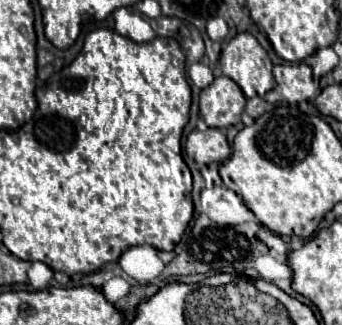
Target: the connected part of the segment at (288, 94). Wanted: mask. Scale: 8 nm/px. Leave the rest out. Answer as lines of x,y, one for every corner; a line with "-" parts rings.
305,63
275,65
273,67
275,89
265,95
269,103
287,101
287,103
300,103
316,95
317,86
313,79
312,69

